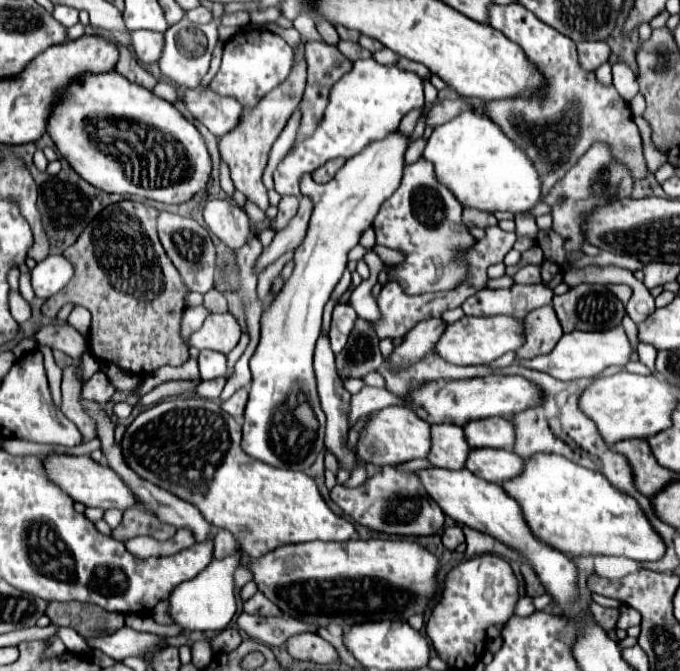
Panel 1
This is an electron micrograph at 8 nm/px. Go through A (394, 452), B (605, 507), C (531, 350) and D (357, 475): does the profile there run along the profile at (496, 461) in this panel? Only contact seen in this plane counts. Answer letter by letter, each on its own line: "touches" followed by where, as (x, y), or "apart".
A: apart
B: touches (514, 476)
C: apart
D: apart

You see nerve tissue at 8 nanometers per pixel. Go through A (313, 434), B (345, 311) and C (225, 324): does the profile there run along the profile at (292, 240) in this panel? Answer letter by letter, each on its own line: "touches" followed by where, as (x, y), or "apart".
A: touches (309, 219)
B: apart
C: apart

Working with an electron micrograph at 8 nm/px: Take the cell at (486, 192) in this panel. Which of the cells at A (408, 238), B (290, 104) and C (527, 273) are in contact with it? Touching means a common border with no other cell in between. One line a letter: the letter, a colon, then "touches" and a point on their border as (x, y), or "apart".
A: touches (441, 183)
B: apart
C: apart

